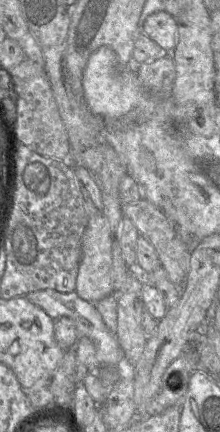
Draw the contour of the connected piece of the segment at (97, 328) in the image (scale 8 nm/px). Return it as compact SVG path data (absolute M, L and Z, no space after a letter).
M44 289L31 292L25 296L30 302L39 306L53 320L68 317L75 323L78 339L88 337L96 348L96 358L99 366L117 366L123 371L125 358L116 336L109 331L101 315L96 309L96 303L90 303L78 296L76 291L63 293L54 289Z

